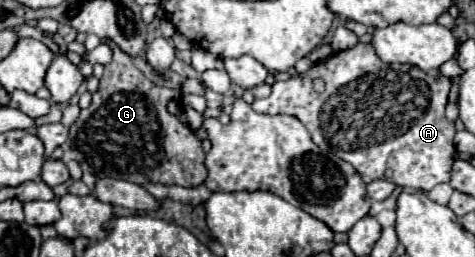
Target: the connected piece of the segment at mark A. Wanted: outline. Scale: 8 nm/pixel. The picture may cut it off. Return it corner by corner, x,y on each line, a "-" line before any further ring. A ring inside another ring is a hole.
357,43
351,49
333,53
329,59
315,63
307,73
295,75
289,81
273,83
273,91
265,99
255,99
253,109
267,115
293,115
297,117
313,137
313,143
323,153
337,155
351,163
365,183
387,179
399,187
411,187
417,191
429,191
439,183
449,183
451,165
457,157
453,137
455,123
445,117
447,95
451,89
449,77
431,77
417,67
393,63
387,65
379,59
371,43
-
313,77
325,81
325,91
313,91

